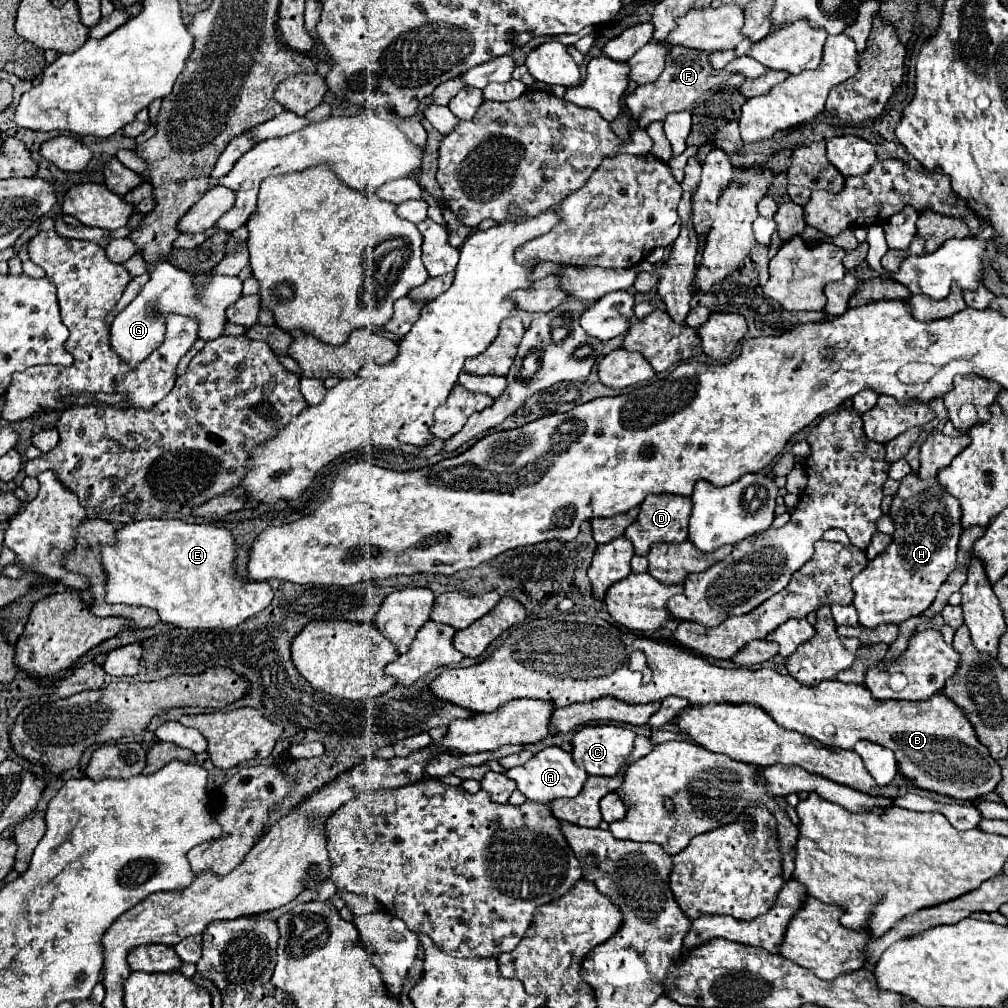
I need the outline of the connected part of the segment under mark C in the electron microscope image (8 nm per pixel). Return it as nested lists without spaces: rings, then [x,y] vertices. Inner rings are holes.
[[[588,725],[574,733],[572,737],[572,757],[578,767],[582,767],[588,775],[598,777],[616,777],[634,749],[636,733],[628,727],[620,725]]]

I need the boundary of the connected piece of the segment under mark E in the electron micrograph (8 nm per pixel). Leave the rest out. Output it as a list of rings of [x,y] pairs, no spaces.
[[[142,519],[126,523],[116,531],[112,545],[102,545],[102,567],[106,573],[106,603],[144,605],[158,611],[166,625],[180,629],[230,629],[266,609],[274,597],[264,581],[240,581],[226,561],[234,561],[234,537],[228,529],[210,523],[186,523],[180,519]]]

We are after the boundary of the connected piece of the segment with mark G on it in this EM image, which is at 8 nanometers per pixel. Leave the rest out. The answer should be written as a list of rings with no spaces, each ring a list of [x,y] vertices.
[[[146,263],[150,281],[140,291],[140,295],[122,311],[116,315],[110,327],[112,337],[112,349],[128,363],[138,365],[142,359],[146,359],[164,337],[164,317],[168,313],[180,313],[188,317],[196,317],[200,323],[198,337],[204,341],[212,341],[218,335],[222,335],[222,327],[226,323],[226,307],[236,303],[242,295],[242,281],[238,277],[226,277],[226,275],[214,275],[210,283],[196,293],[192,275],[170,265],[170,263]]]

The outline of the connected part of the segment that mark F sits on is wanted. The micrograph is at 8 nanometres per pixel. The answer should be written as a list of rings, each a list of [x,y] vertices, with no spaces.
[[[672,45],[662,75],[654,83],[640,85],[632,95],[626,97],[626,105],[632,111],[632,117],[640,123],[640,127],[646,127],[652,121],[666,119],[666,115],[670,115],[672,111],[690,109],[696,103],[696,99],[720,87],[724,81],[730,79],[730,75],[734,73],[716,71],[710,65],[710,53],[700,51],[700,49],[688,49],[684,45]]]

